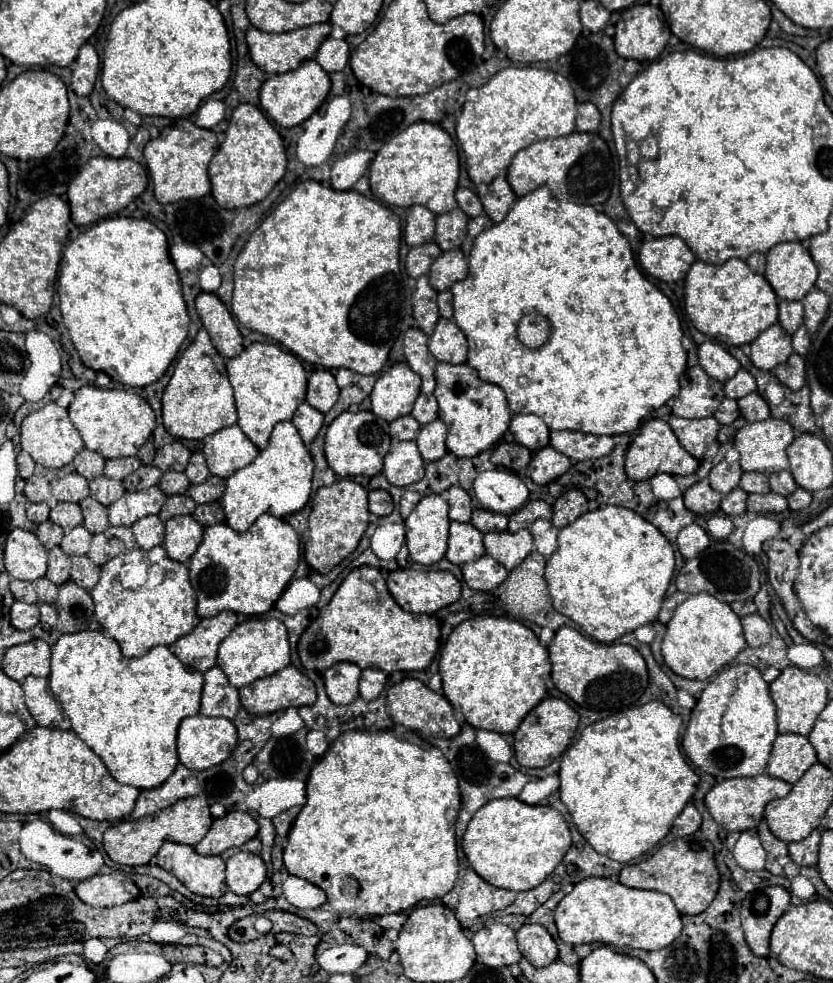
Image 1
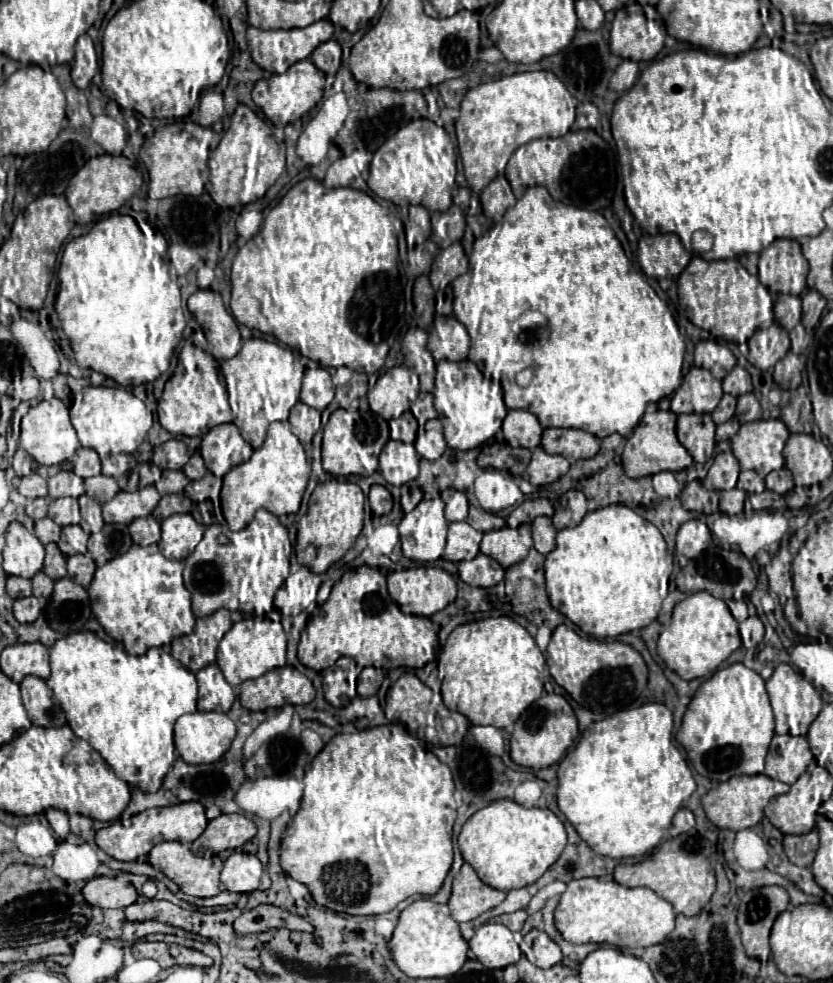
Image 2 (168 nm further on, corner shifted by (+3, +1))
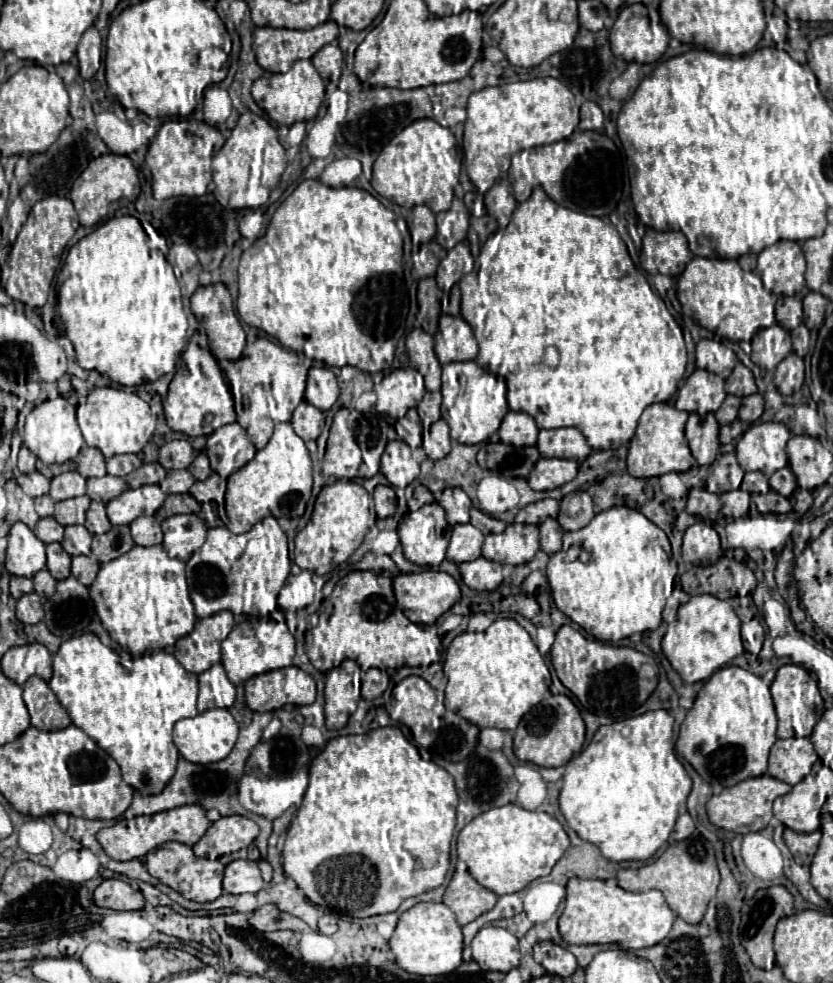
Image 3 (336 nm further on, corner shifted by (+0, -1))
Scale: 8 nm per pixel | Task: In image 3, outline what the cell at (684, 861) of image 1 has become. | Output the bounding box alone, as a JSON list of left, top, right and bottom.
[617,836,719,924]

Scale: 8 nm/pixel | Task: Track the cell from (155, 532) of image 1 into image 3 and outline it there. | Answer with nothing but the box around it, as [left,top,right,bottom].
[131,516,163,546]

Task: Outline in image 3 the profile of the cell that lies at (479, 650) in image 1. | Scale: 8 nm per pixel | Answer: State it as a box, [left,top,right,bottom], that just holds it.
[443,618,551,730]

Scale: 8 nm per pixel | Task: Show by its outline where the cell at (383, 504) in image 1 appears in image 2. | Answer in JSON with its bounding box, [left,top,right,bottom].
[368,484,392,516]

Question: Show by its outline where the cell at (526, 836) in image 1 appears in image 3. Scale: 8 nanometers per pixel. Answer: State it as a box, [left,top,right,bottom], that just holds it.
[457,804,569,894]

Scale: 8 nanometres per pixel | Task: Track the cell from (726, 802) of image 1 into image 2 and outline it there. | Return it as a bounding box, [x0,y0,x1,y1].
[702,774,788,830]

